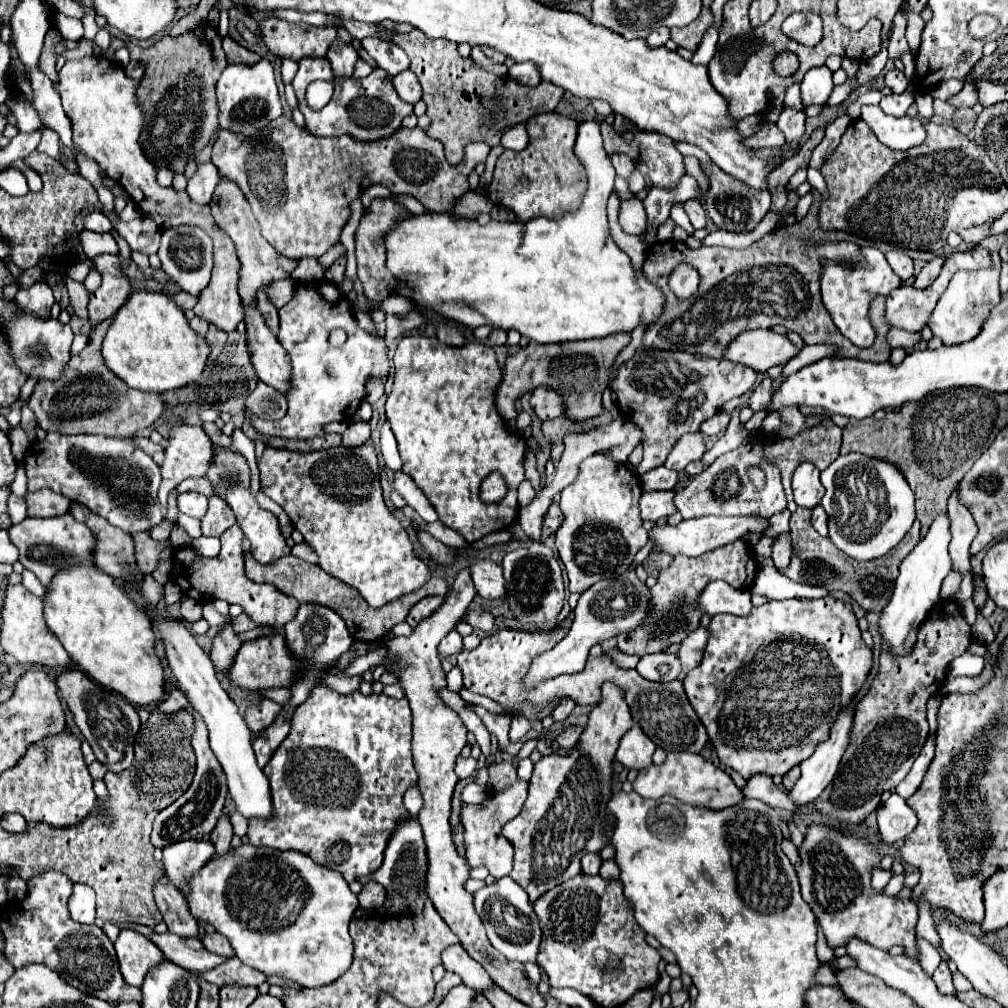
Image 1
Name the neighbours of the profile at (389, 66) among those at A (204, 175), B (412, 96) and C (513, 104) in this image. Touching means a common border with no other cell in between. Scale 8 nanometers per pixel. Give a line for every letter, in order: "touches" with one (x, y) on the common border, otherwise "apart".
A: apart
B: touches (400, 72)
C: touches (403, 50)

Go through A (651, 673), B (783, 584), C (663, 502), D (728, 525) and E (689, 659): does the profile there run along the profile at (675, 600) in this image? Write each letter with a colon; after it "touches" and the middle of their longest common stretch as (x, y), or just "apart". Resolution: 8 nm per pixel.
A: touches (652, 652)
B: touches (753, 579)
C: apart
D: touches (707, 551)
E: touches (687, 635)

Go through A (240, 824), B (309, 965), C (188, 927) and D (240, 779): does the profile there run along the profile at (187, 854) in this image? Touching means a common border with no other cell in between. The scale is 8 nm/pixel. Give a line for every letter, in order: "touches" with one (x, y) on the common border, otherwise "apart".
A: apart
B: touches (197, 871)
C: touches (173, 883)
D: apart

